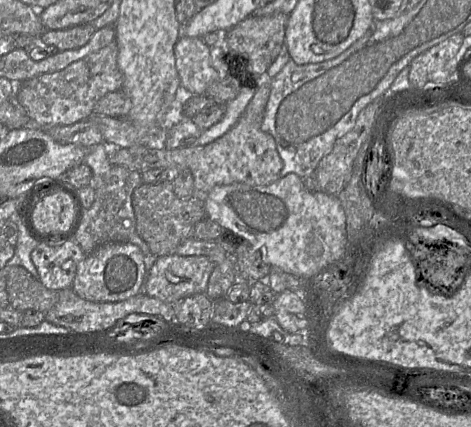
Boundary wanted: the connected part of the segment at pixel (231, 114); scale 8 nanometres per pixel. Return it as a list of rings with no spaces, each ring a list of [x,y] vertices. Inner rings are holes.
[[[249,80],[248,82],[246,81],[246,83],[242,81],[242,89],[240,93],[236,96],[236,98],[226,103],[225,113],[222,119],[207,130],[203,130],[201,136],[190,146],[207,145],[231,130],[240,119],[249,102],[254,97],[257,87],[253,86],[256,82],[257,80]]]

